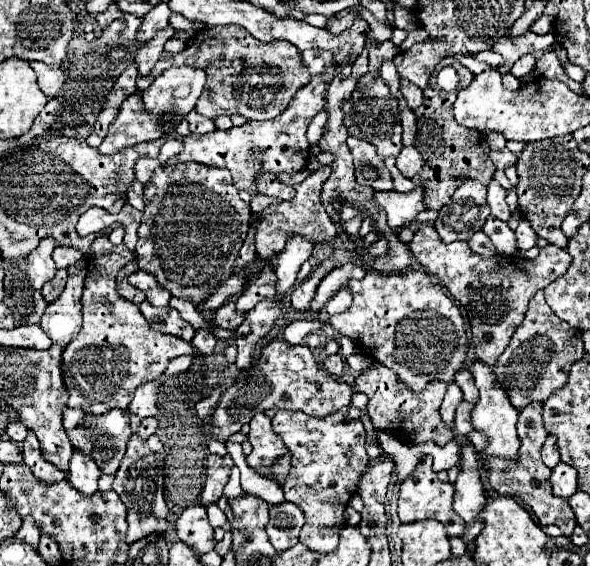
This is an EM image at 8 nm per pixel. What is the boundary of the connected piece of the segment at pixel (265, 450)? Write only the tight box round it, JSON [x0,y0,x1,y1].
[248,414,288,476]

